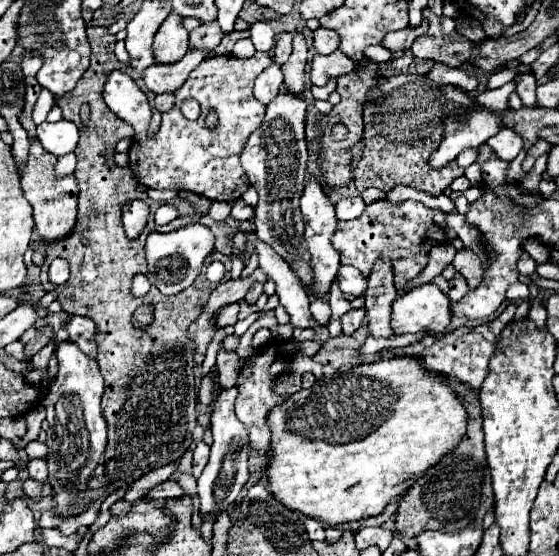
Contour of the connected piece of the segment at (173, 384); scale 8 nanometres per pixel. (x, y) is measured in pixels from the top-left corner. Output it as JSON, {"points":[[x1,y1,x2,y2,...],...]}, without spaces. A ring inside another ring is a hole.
{"points":[[88,27,88,41,90,41,90,47,92,47,92,59,90,59,88,71,80,77,78,85,76,85,72,91,64,93,62,97,56,99,56,101,58,101,58,107,60,107,62,113,64,113,64,119,76,123,78,129,80,129,80,141,78,141,78,147,76,147,76,151,74,151,76,157,78,157,78,165,76,165,74,177,76,177,78,187,80,187,80,195,78,195,78,223,76,223,72,235,68,235,68,239,64,239,64,243,52,243,52,247,46,247,46,261,44,261,44,265,42,265,42,275,40,275,40,277,42,277,42,287,44,287,46,291,54,291,54,293,58,295,58,301,60,301,60,305,62,305,62,309,64,309,66,313,70,313,70,315,86,315,86,317,90,317,90,319,96,323,96,331,98,331,98,333,96,333,98,365,100,365,100,373,102,373,104,383,106,383,106,389,104,389,104,395,102,395,102,409,104,409,104,417,106,417,106,423,108,423,108,447,106,447,106,451,104,451,104,463,106,463,106,473,110,475,110,477,108,477,108,483,112,483,114,489,118,489,118,487,124,487,124,485,134,483,138,477,142,477,142,475,148,473,150,469,156,469,156,467,160,467,160,465,172,463,172,461,178,461,178,459,182,457,182,453,184,453,184,451,190,447,190,443,192,443,192,431,194,431,194,427,196,427,196,393,194,393,194,373,192,373,192,367,194,367,194,351,192,351,192,347,188,347,186,329,188,329,188,323,192,323,192,319,196,319,196,315,200,315,204,303,208,301,208,295,214,291,214,289,212,289,214,285,208,283,204,275,200,275,200,277,198,277,198,289,194,289,194,291,182,291,182,293,178,293,178,295,168,297,168,295,162,295,162,293,158,291,158,287,152,283,150,291,148,291,142,299,136,299,136,297,130,295,130,277,136,275,136,273,148,275,148,269,146,269,146,263,144,263,144,239,146,239,146,235,148,235,150,231,160,231,160,225,154,223,154,211,156,211,162,203,158,203,158,205,148,205,148,207,150,207,150,221,146,223,146,227,144,227,144,231,140,233,140,237,128,239,126,233,124,233,124,227,122,227,122,207,124,207,128,201,132,201,132,199,146,199,146,195,138,189,138,181,136,181,134,173,132,173,130,169,126,169,126,167,124,167,124,169,118,167,118,165,114,163,114,157,112,157,112,155,114,155,114,147,116,147,116,143,118,143,120,139,132,139,132,137,134,137,134,129,132,129,130,123,118,119,118,117,108,109,108,105,106,105,104,99,102,99,102,87,104,87,104,83,106,83,110,71,114,71,114,69,124,69,124,71,126,71,126,65,122,65,122,63,116,59,114,51,112,51,112,47,110,47,110,45,116,43,116,39,114,39,114,37,108,37,108,31,106,31,106,29],[80,103,92,105,92,119,90,119,90,123,88,123,86,127,80,123,80,117,78,117],[82,239,88,239,88,245,84,245],[56,257,66,259,66,261,70,263,70,279,68,279,66,283,62,283,62,285,52,285,52,283,48,281,48,263,50,263,52,259,56,259],[144,301,150,303,150,305,154,305,154,321,152,321,152,325,150,325,150,327,154,327,154,333,146,333,146,331,142,331,142,329,136,329,136,325,132,323,134,311,136,311]]}

